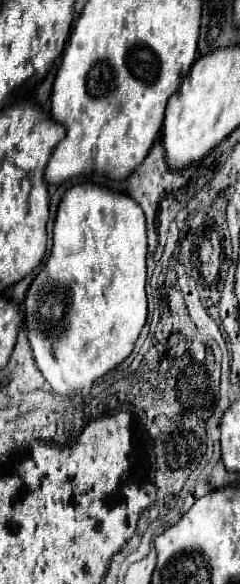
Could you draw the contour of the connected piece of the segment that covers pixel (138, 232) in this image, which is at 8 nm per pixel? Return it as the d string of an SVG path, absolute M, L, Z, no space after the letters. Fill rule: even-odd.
M91 182L71 186L63 194L53 226L53 250L45 264L49 286L41 286L41 278L35 278L25 296L25 324L29 344L37 368L51 384L55 394L87 394L101 376L105 376L133 352L135 340L139 338L147 320L145 258L145 214L131 196L111 192L109 188ZM83 344L89 344L89 348L85 350Z

